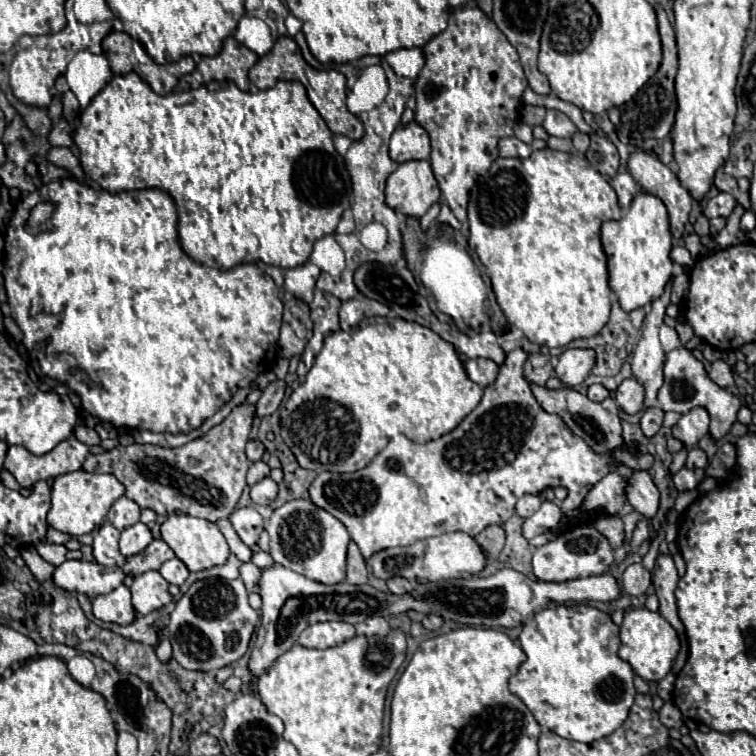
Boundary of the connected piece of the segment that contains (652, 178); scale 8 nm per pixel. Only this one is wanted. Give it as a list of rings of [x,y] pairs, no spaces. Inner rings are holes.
[[[637,151],[629,157],[629,173],[633,179],[649,193],[657,195],[667,211],[671,221],[671,233],[675,239],[681,239],[685,233],[685,223],[693,205],[693,199],[685,187],[681,187],[677,175],[663,165],[655,155]]]

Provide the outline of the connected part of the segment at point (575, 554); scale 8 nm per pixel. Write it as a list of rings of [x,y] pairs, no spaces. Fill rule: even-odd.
[[[581,525],[561,533],[555,541],[549,541],[547,545],[537,547],[533,555],[533,573],[541,581],[569,581],[589,575],[601,575],[609,569],[611,563],[613,549],[609,541],[593,525]]]

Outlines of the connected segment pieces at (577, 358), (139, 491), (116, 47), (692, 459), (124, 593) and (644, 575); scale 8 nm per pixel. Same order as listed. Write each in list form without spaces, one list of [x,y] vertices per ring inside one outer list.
[[[567,349],[555,367],[557,377],[567,387],[577,387],[585,381],[595,365],[595,351],[593,349]]]
[[[241,403],[223,423],[181,447],[165,449],[155,445],[119,445],[113,451],[87,455],[83,471],[93,473],[97,469],[97,473],[113,473],[125,485],[125,495],[141,509],[153,509],[157,515],[181,511],[215,523],[233,513],[243,487],[247,485],[245,473],[249,469],[249,461],[245,457],[245,443],[253,427],[253,417],[255,405]]]
[[[111,31],[103,39],[103,53],[115,75],[141,71],[141,65],[135,65],[135,59],[139,63],[151,63],[149,62],[151,58],[145,49],[127,33]]]
[[[691,449],[689,451],[689,457],[687,457],[687,467],[689,469],[697,469],[697,467],[701,467],[701,469],[705,469],[707,467],[707,455],[705,455],[705,451],[703,449]]]
[[[121,585],[107,595],[95,597],[93,599],[93,615],[101,621],[119,623],[119,625],[129,625],[131,621],[135,621],[137,613],[131,605],[129,589],[125,585]]]
[[[641,563],[629,565],[625,569],[625,573],[623,573],[623,591],[627,595],[639,597],[639,595],[643,595],[647,591],[649,585],[651,585],[651,575]]]

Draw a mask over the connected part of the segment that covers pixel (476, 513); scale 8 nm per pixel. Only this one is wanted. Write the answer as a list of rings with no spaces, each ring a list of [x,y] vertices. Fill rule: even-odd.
[[[523,349],[507,353],[505,365],[499,369],[497,381],[485,389],[481,403],[451,433],[423,445],[417,445],[407,437],[399,435],[391,439],[387,447],[379,451],[377,457],[361,471],[341,475],[323,471],[315,477],[315,481],[309,487],[311,501],[317,507],[335,515],[347,527],[351,539],[357,543],[365,559],[389,547],[413,545],[419,539],[451,531],[465,531],[475,537],[487,525],[503,525],[513,515],[513,507],[519,497],[523,497],[525,493],[539,495],[545,487],[567,489],[567,497],[561,506],[561,519],[571,519],[571,525],[589,523],[579,521],[583,515],[583,499],[587,497],[591,487],[597,481],[601,481],[607,473],[611,473],[619,463],[615,461],[613,451],[595,453],[583,439],[571,433],[571,429],[561,421],[561,417],[545,413],[535,401],[531,389],[501,389],[501,385],[525,385],[523,361],[527,361],[527,353]]]

